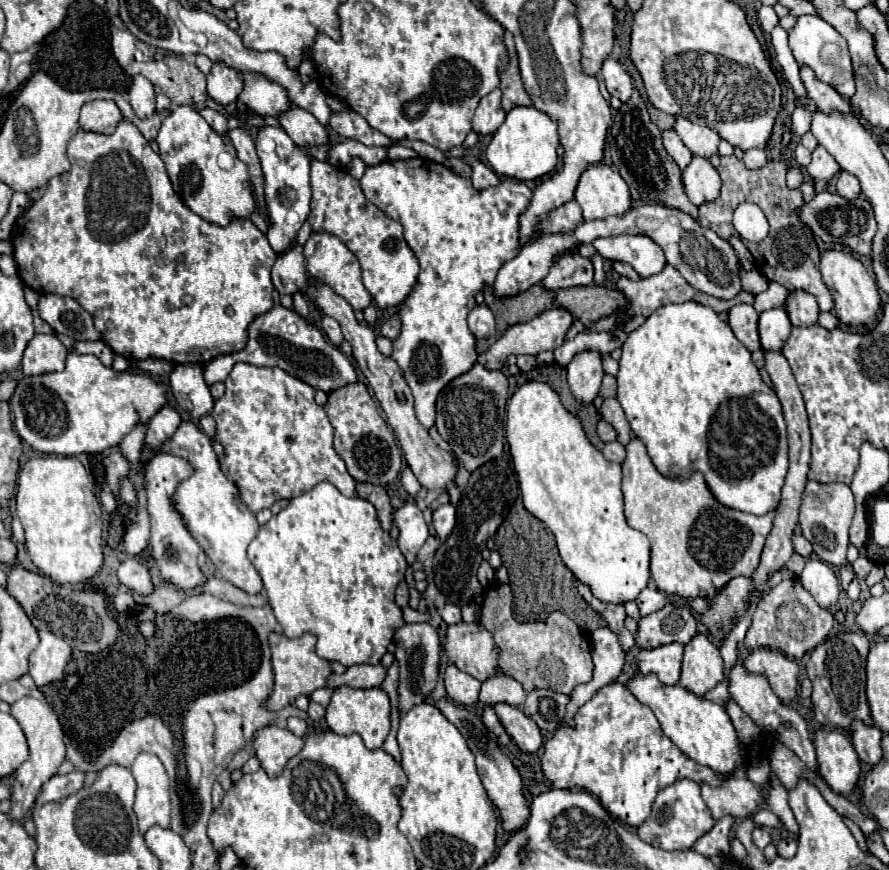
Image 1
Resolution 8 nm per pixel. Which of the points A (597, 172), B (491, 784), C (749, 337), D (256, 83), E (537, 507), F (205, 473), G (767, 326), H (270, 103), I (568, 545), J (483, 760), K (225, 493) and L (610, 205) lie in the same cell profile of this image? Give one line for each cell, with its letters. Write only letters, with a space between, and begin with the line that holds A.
A L
B J
C
D H
E I
F K
G

